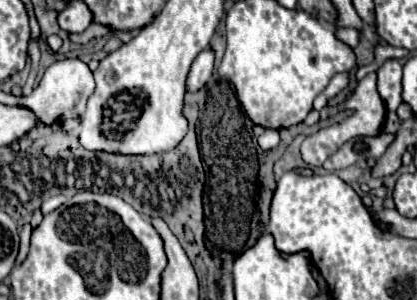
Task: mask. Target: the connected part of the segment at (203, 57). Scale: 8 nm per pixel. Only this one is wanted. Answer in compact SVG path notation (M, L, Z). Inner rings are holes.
M203 50L195 58L195 62L193 62L193 66L191 66L189 74L187 74L187 90L189 92L201 90L207 84L207 80L211 78L211 72L213 72L213 52Z

